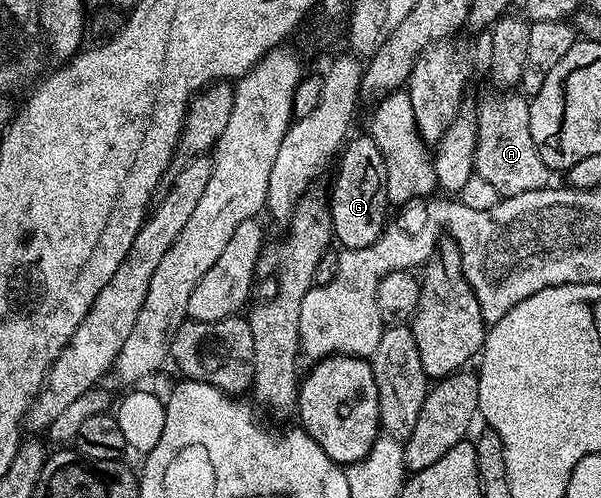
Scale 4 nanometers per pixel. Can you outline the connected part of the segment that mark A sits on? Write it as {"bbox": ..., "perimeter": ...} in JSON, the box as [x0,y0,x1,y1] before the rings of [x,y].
{"bbox":[474,95,551,197],"perimeter":[[[497,95],[485,97],[476,106],[477,149],[474,152],[476,176],[487,179],[501,197],[519,195],[523,191],[535,191],[550,184],[551,171],[543,163],[531,139],[531,115],[529,101],[521,95]]]}

